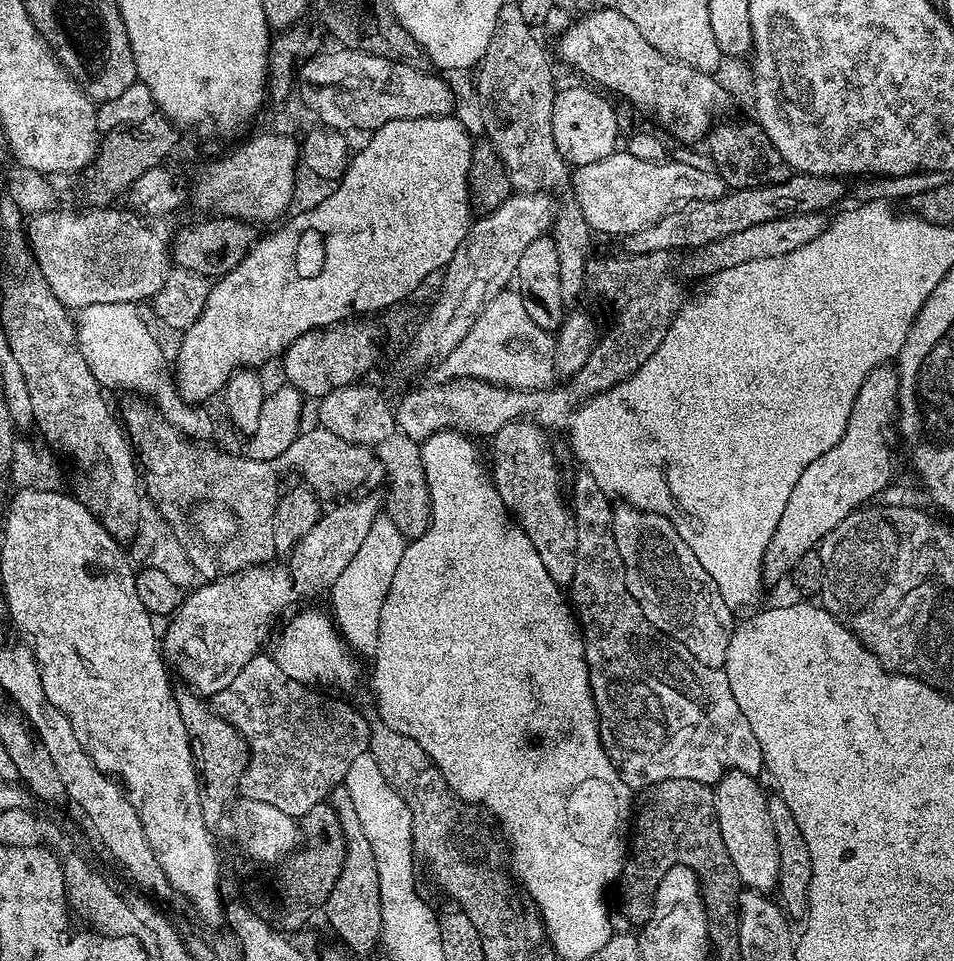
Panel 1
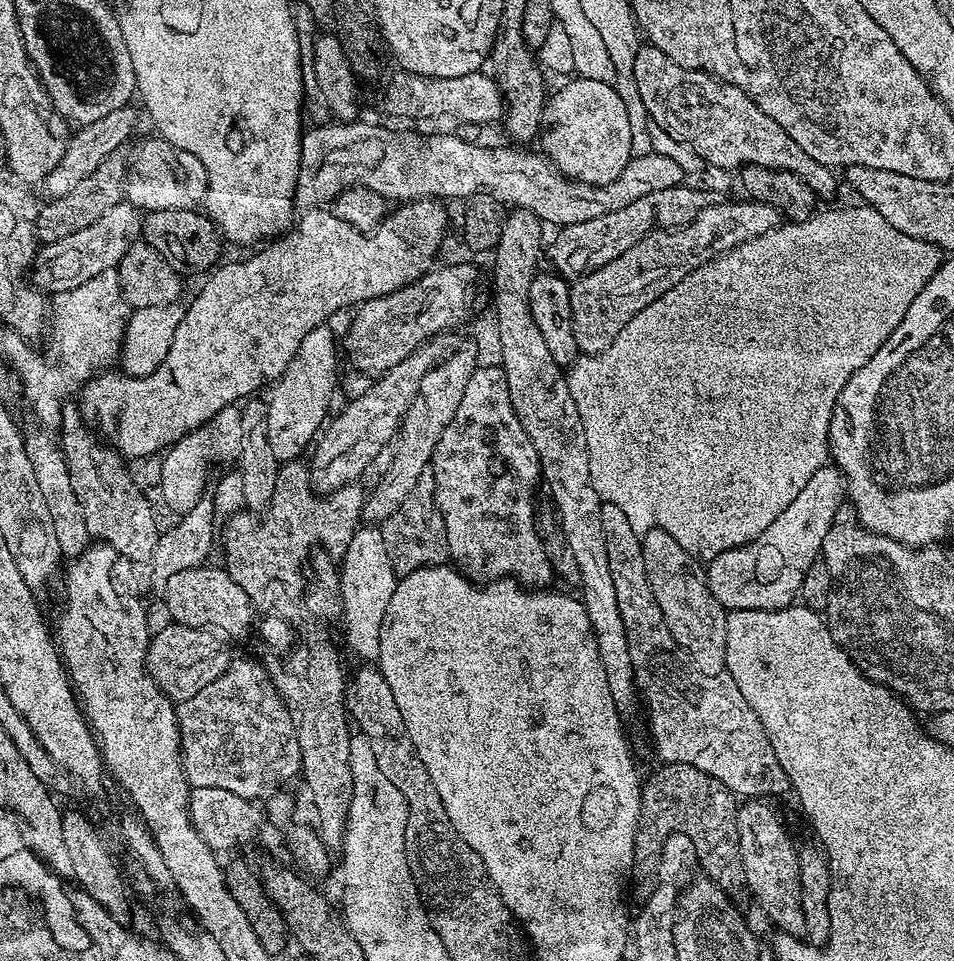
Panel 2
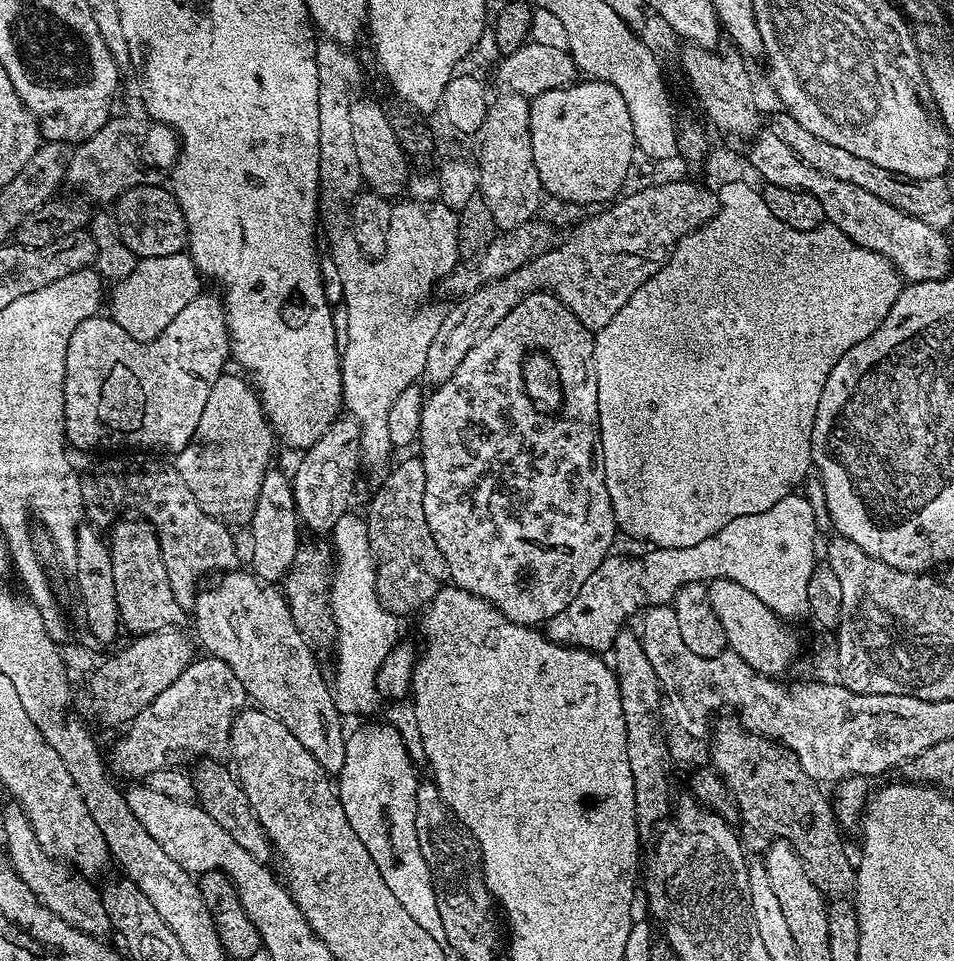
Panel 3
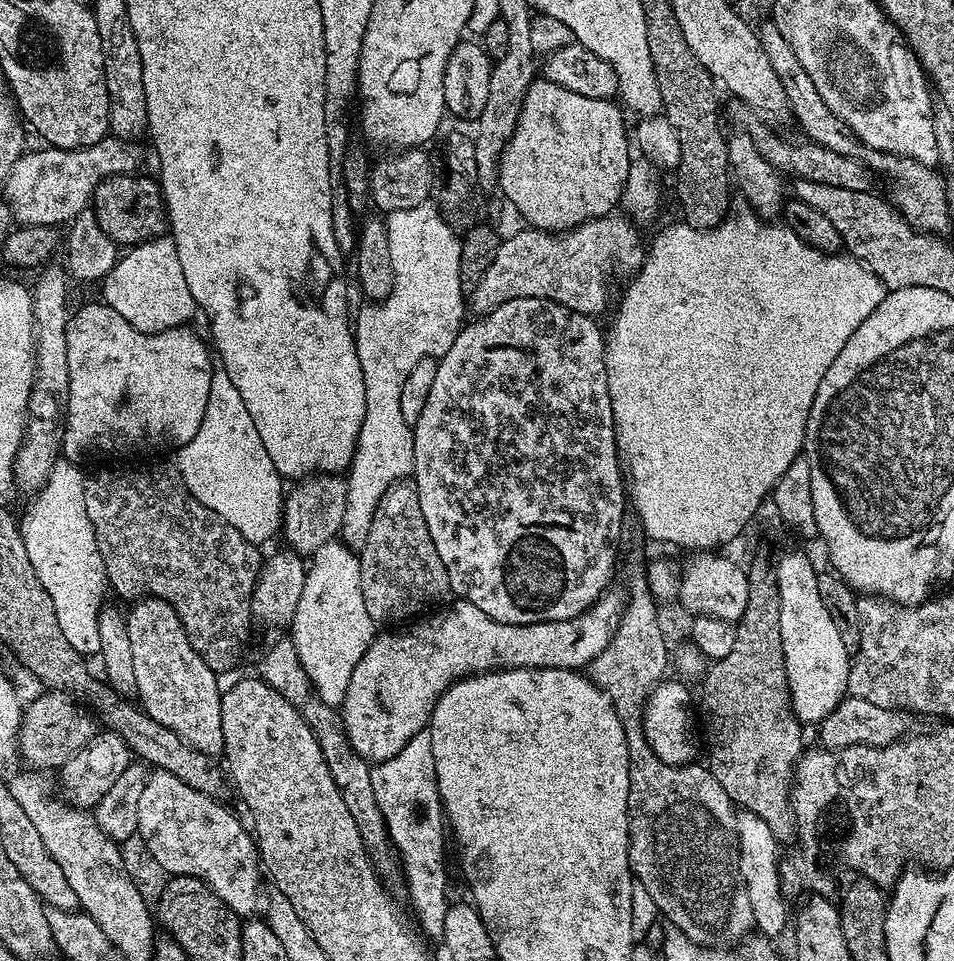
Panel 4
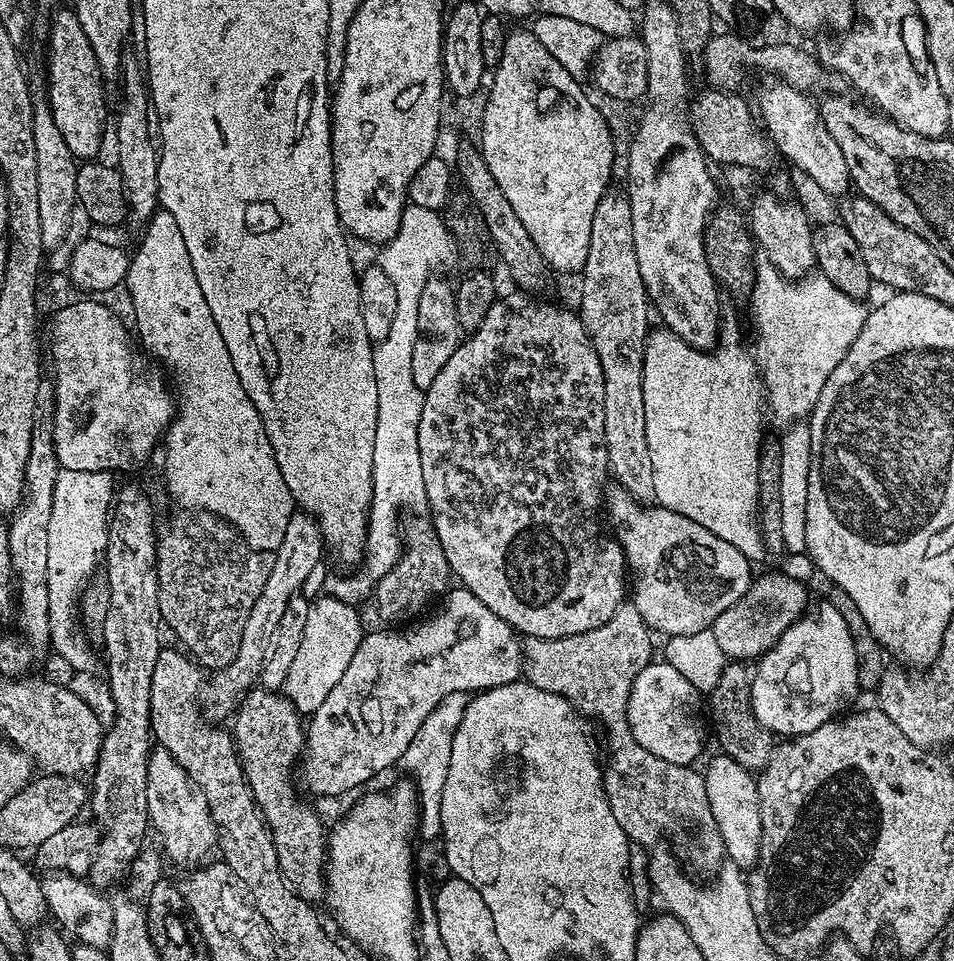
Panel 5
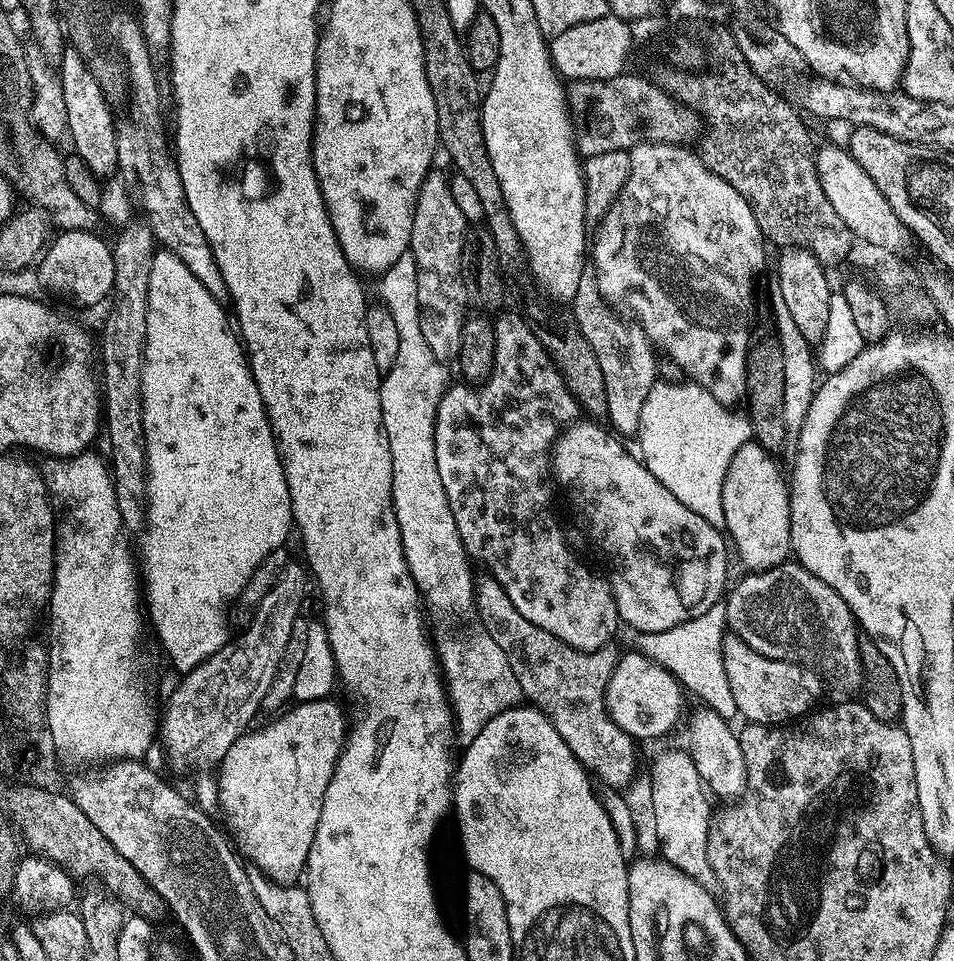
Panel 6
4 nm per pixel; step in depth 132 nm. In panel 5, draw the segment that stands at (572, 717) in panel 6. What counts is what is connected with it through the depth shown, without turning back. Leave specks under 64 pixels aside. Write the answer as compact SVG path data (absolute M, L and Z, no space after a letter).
M625 602L618 606L618 610L614 610L614 618L610 618L610 622L602 622L598 630L586 630L586 634L574 634L566 638L524 636L522 676L528 683L538 686L538 690L550 690L550 694L558 694L566 698L581 716L591 718L597 725L600 723L608 731L608 760L606 756L602 764L604 789L606 798L610 802L610 810L614 818L618 818L618 826L622 826L629 841L636 846L654 846L668 833L677 845L674 849L675 853L683 860L683 867L689 873L716 874L720 872L726 857L722 834L718 834L718 822L714 822L714 813L710 811L710 798L706 798L703 771L687 764L666 762L666 758L658 758L650 754L646 746L638 746L638 738L634 738L630 730L628 703L634 678L638 678L638 674L642 674L642 670L654 660L652 632L648 629L648 624L646 617L638 614L638 610L632 603Z

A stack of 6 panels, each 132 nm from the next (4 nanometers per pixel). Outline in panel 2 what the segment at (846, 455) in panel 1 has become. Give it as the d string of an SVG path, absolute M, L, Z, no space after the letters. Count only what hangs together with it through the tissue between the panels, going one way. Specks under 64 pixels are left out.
M835 467L819 468L802 486L802 494L766 526L766 530L748 544L727 548L725 552L707 561L706 583L714 598L725 609L775 610L787 608L800 595L806 570L821 555L824 539L837 519L840 500L845 499L843 479Z

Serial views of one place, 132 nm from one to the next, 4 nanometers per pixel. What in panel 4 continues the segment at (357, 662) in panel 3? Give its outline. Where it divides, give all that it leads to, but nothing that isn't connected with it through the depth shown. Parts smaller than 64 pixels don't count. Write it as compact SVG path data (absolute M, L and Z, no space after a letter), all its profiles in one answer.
M339 539L318 546L307 565L302 598L298 598L298 610L290 625L298 662L308 675L316 699L324 704L343 705L350 674L354 674L354 666L358 666L374 639L374 623L362 600L359 570L357 553Z

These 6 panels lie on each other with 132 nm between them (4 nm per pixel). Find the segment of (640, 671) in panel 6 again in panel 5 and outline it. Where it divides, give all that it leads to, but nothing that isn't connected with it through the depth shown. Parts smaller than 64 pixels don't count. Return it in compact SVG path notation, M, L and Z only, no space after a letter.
M653 662L648 664L638 678L634 678L634 686L630 690L630 702L628 703L628 721L630 730L634 738L638 738L638 746L646 746L650 754L658 758L666 758L666 762L675 764L695 765L696 759L700 756L704 744L700 741L700 735L703 734L704 728L700 725L700 716L702 720L702 696L697 692L691 680L688 680L674 666L667 662Z

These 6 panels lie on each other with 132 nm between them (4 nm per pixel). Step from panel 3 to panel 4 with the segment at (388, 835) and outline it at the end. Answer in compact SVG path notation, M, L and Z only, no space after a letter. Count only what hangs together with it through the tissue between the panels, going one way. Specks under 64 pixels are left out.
M431 731L414 734L414 738L410 738L398 754L394 754L394 758L379 761L372 768L372 790L378 810L382 810L384 815L389 837L403 864L406 896L412 899L412 908L425 932L436 938L443 937L444 919L450 903L449 897L444 897L448 888L448 876L444 873L446 813L436 785Z

